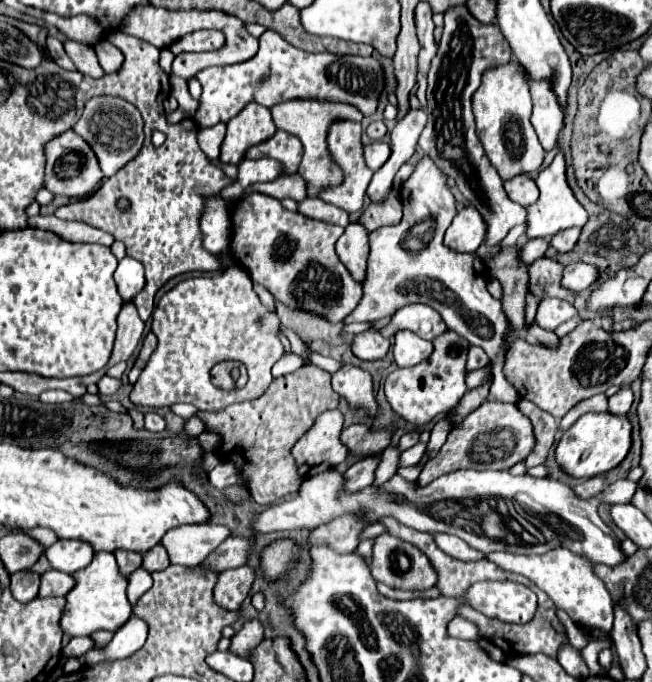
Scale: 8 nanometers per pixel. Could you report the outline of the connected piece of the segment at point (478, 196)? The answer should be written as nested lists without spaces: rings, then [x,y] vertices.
[[[466,5],[448,7],[448,11],[444,11],[442,41],[438,45],[438,53],[434,55],[434,59],[430,63],[430,71],[428,71],[428,91],[426,91],[428,123],[426,123],[424,131],[420,135],[420,141],[418,141],[422,151],[436,163],[436,167],[440,167],[440,171],[448,171],[448,175],[454,177],[460,193],[480,211],[480,215],[484,217],[484,221],[488,225],[484,243],[490,245],[490,247],[498,245],[508,235],[508,231],[512,227],[526,221],[526,209],[508,199],[508,195],[502,187],[502,179],[496,175],[496,169],[490,165],[490,161],[484,153],[484,147],[482,147],[478,135],[476,135],[476,125],[474,125],[474,115],[472,115],[472,95],[480,87],[480,77],[488,67],[496,65],[496,63],[502,65],[510,59],[512,59],[510,45],[496,25],[484,25],[484,23],[472,19]]]

